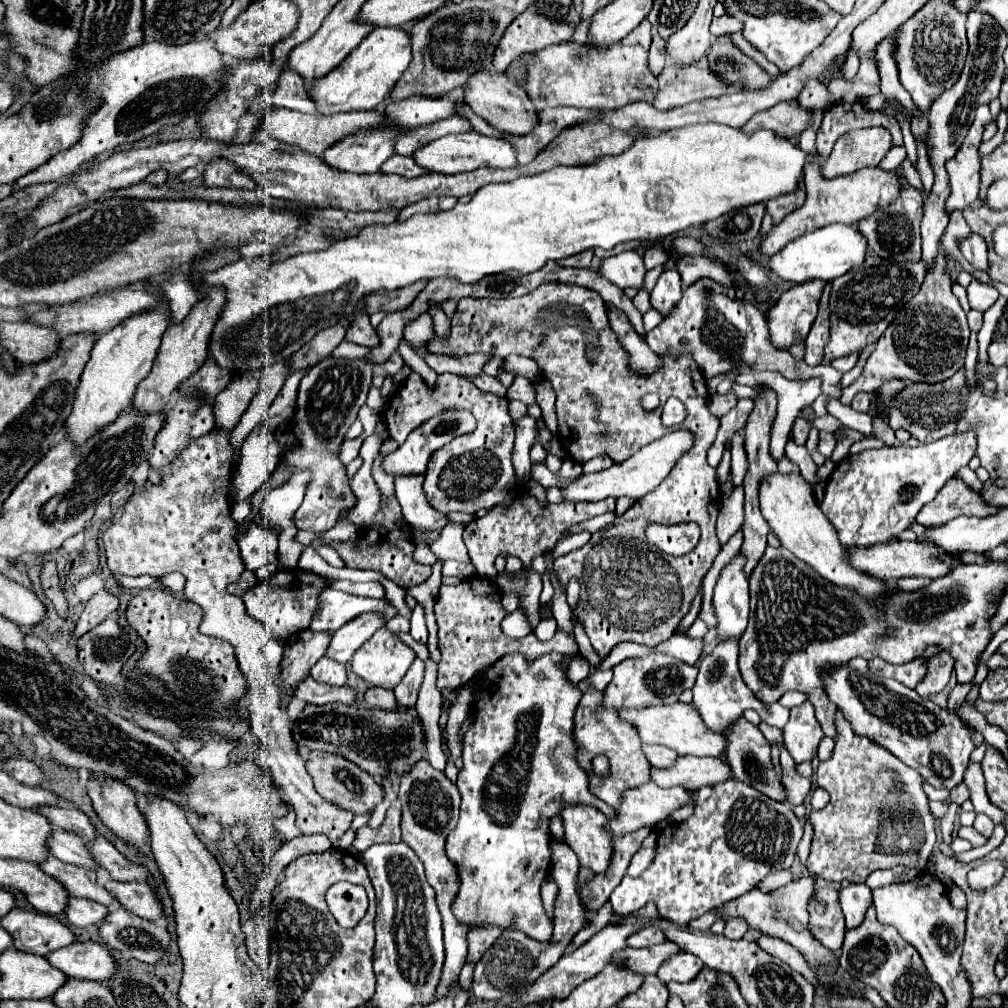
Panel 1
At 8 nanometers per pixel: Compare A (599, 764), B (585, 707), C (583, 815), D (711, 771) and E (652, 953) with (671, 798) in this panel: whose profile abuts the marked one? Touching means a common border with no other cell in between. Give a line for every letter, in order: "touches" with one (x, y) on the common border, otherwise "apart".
A: apart
B: touches (631, 789)
C: touches (609, 830)
D: touches (672, 786)
E: apart

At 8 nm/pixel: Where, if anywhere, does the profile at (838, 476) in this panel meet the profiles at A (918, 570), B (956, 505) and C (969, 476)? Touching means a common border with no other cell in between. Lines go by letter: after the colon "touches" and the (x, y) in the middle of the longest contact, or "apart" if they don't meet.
A: touches (871, 546)
B: touches (933, 499)
C: touches (958, 469)

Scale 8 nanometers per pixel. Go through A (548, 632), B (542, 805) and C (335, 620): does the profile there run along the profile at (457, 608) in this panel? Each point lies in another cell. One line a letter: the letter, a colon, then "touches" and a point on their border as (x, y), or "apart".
A: touches (542, 640)
B: touches (525, 655)
C: apart

